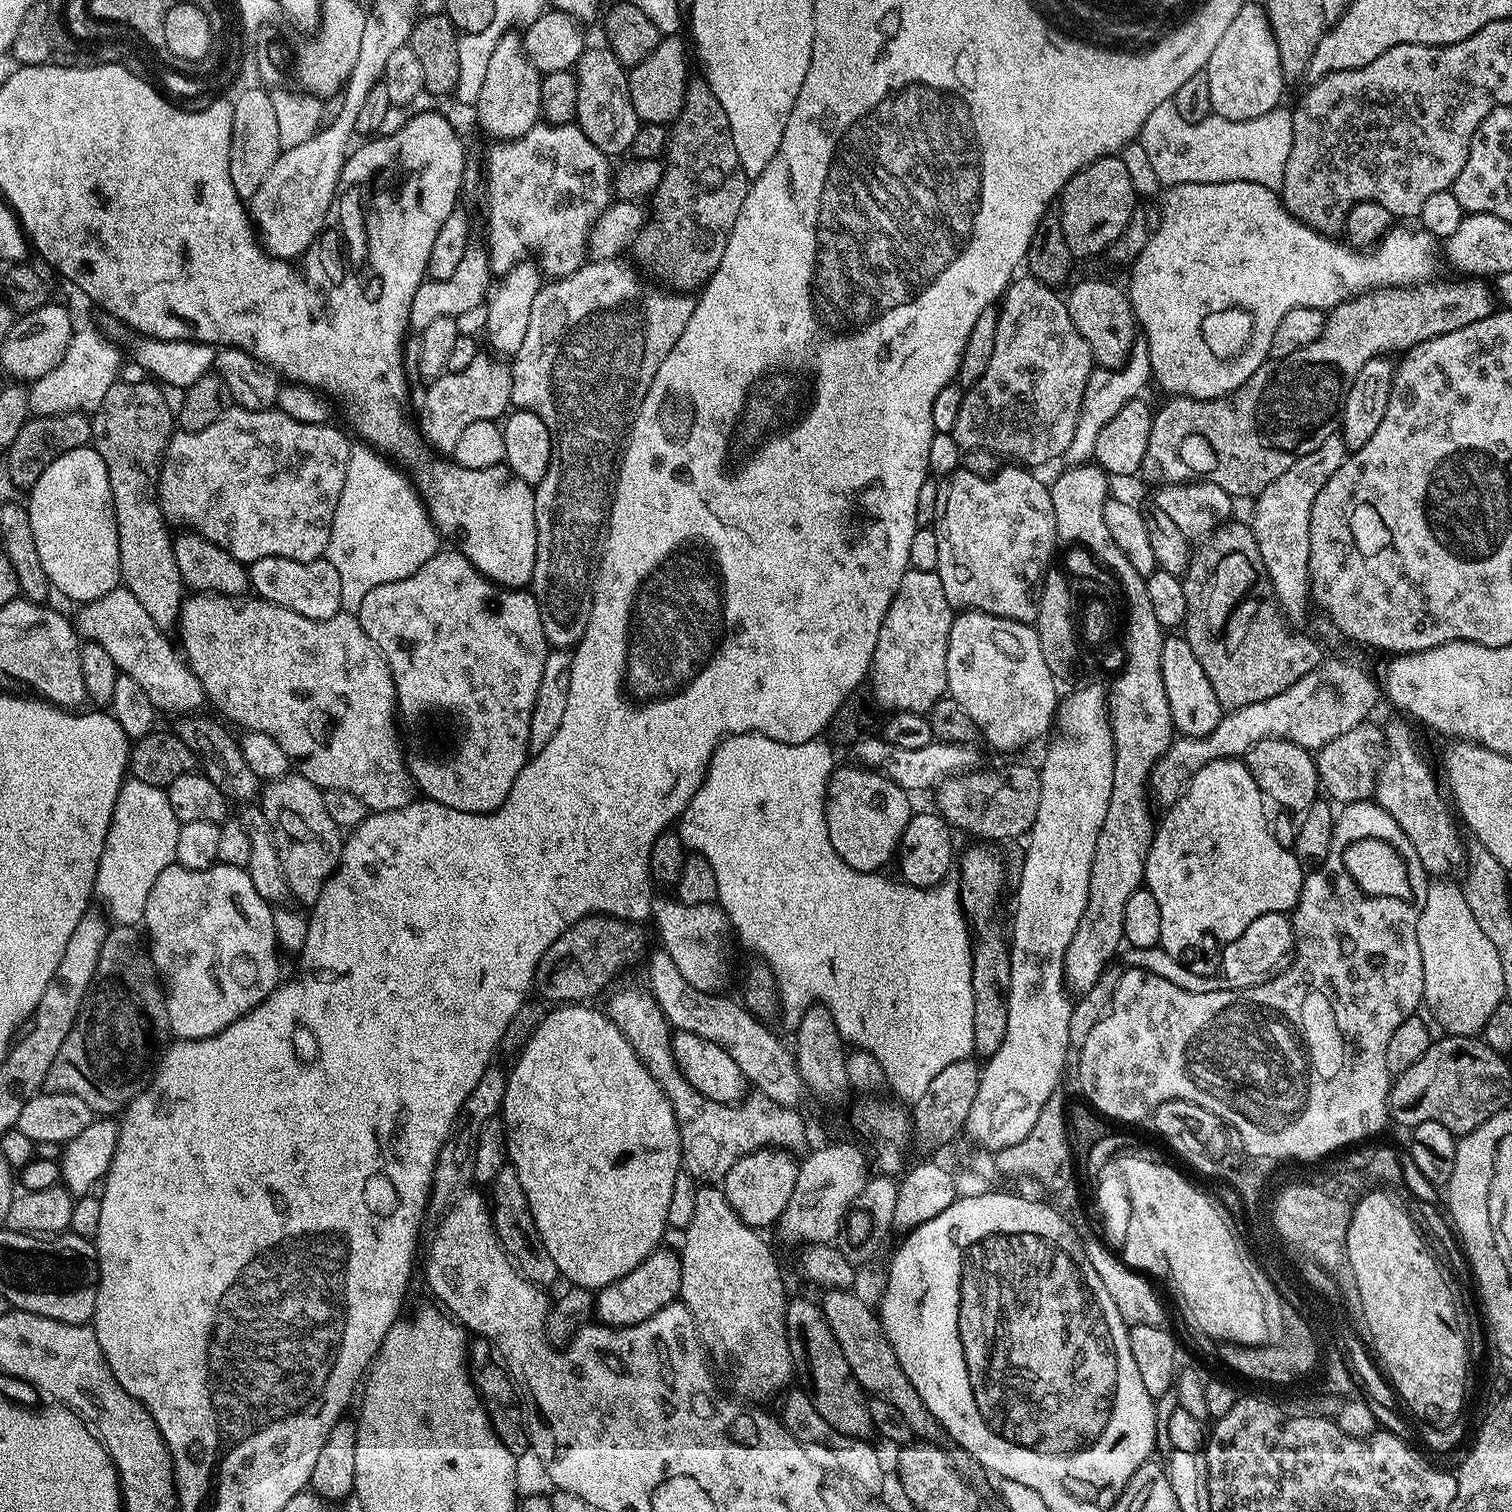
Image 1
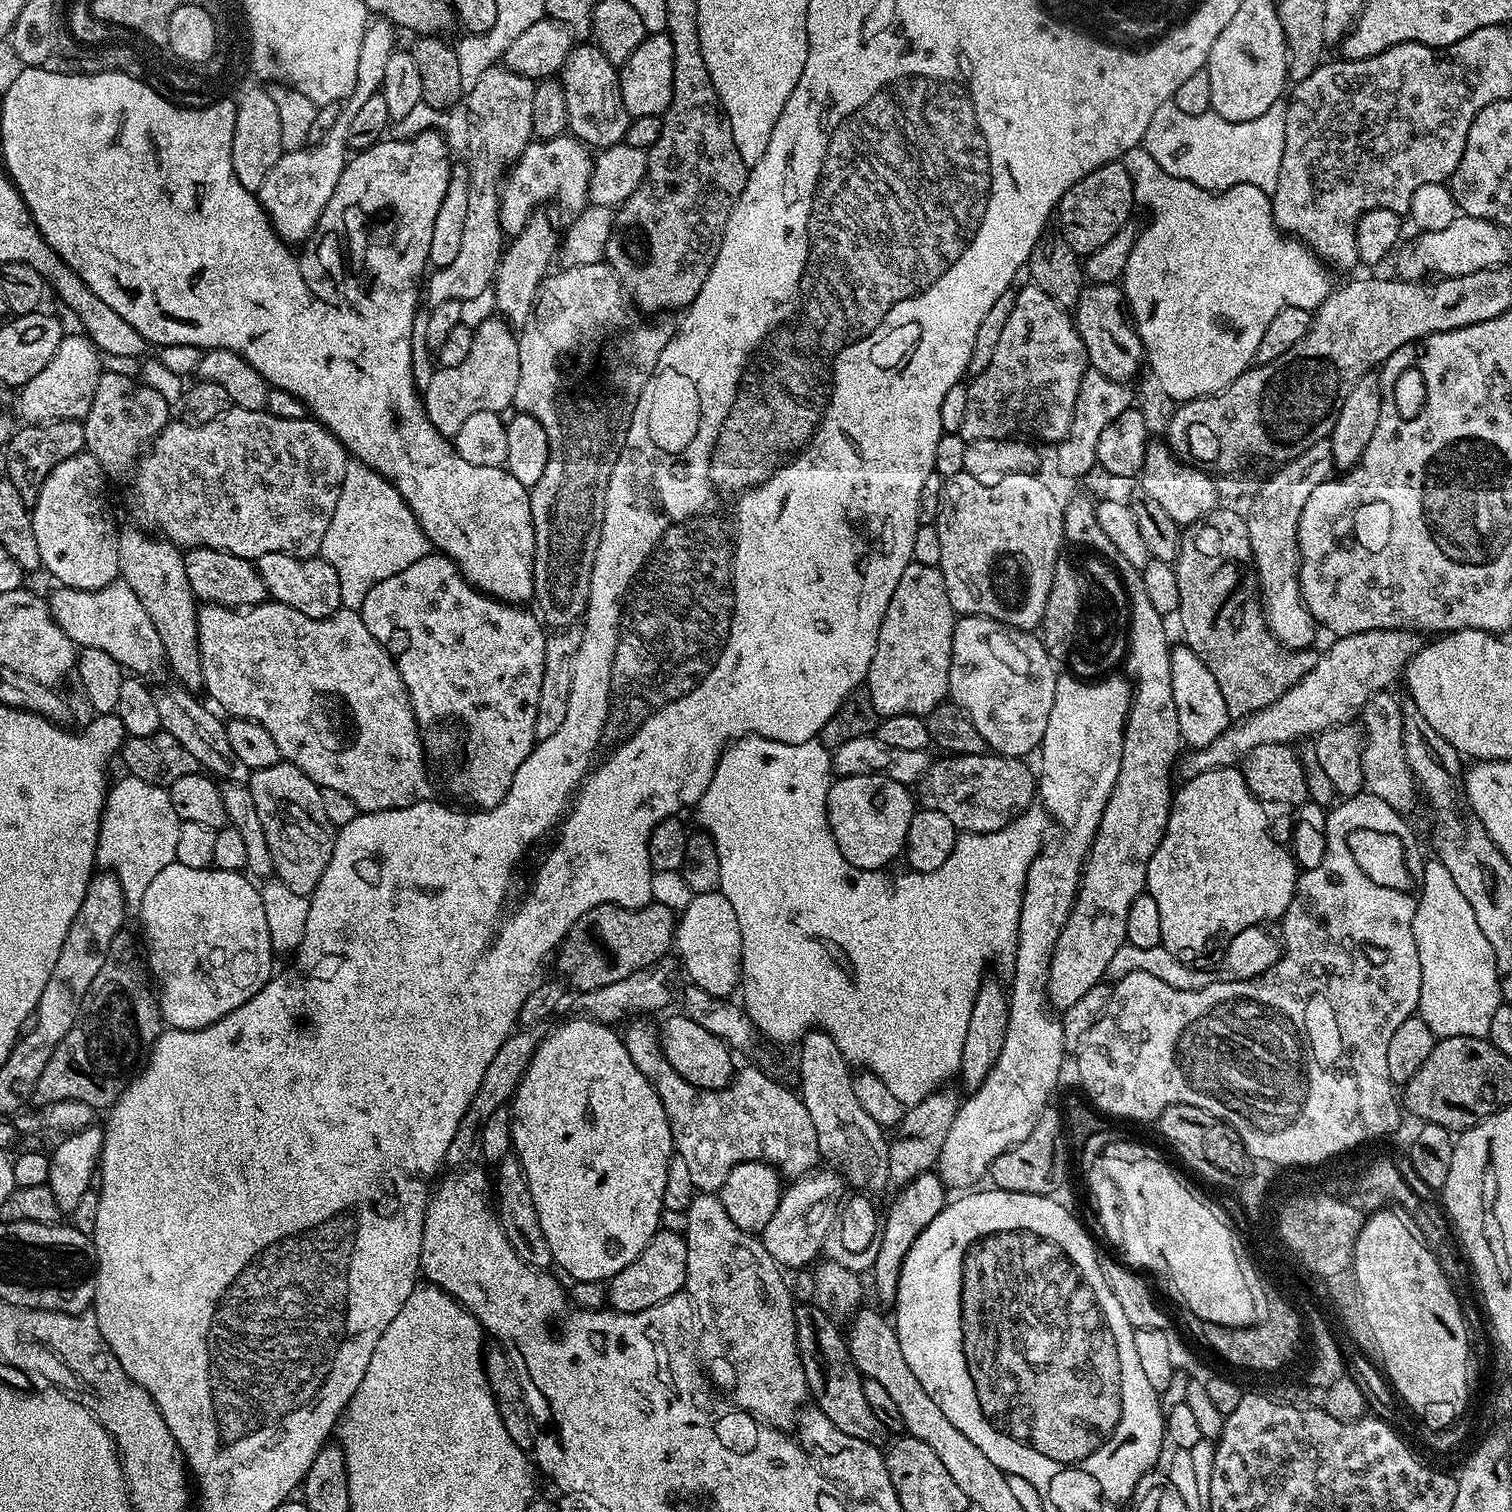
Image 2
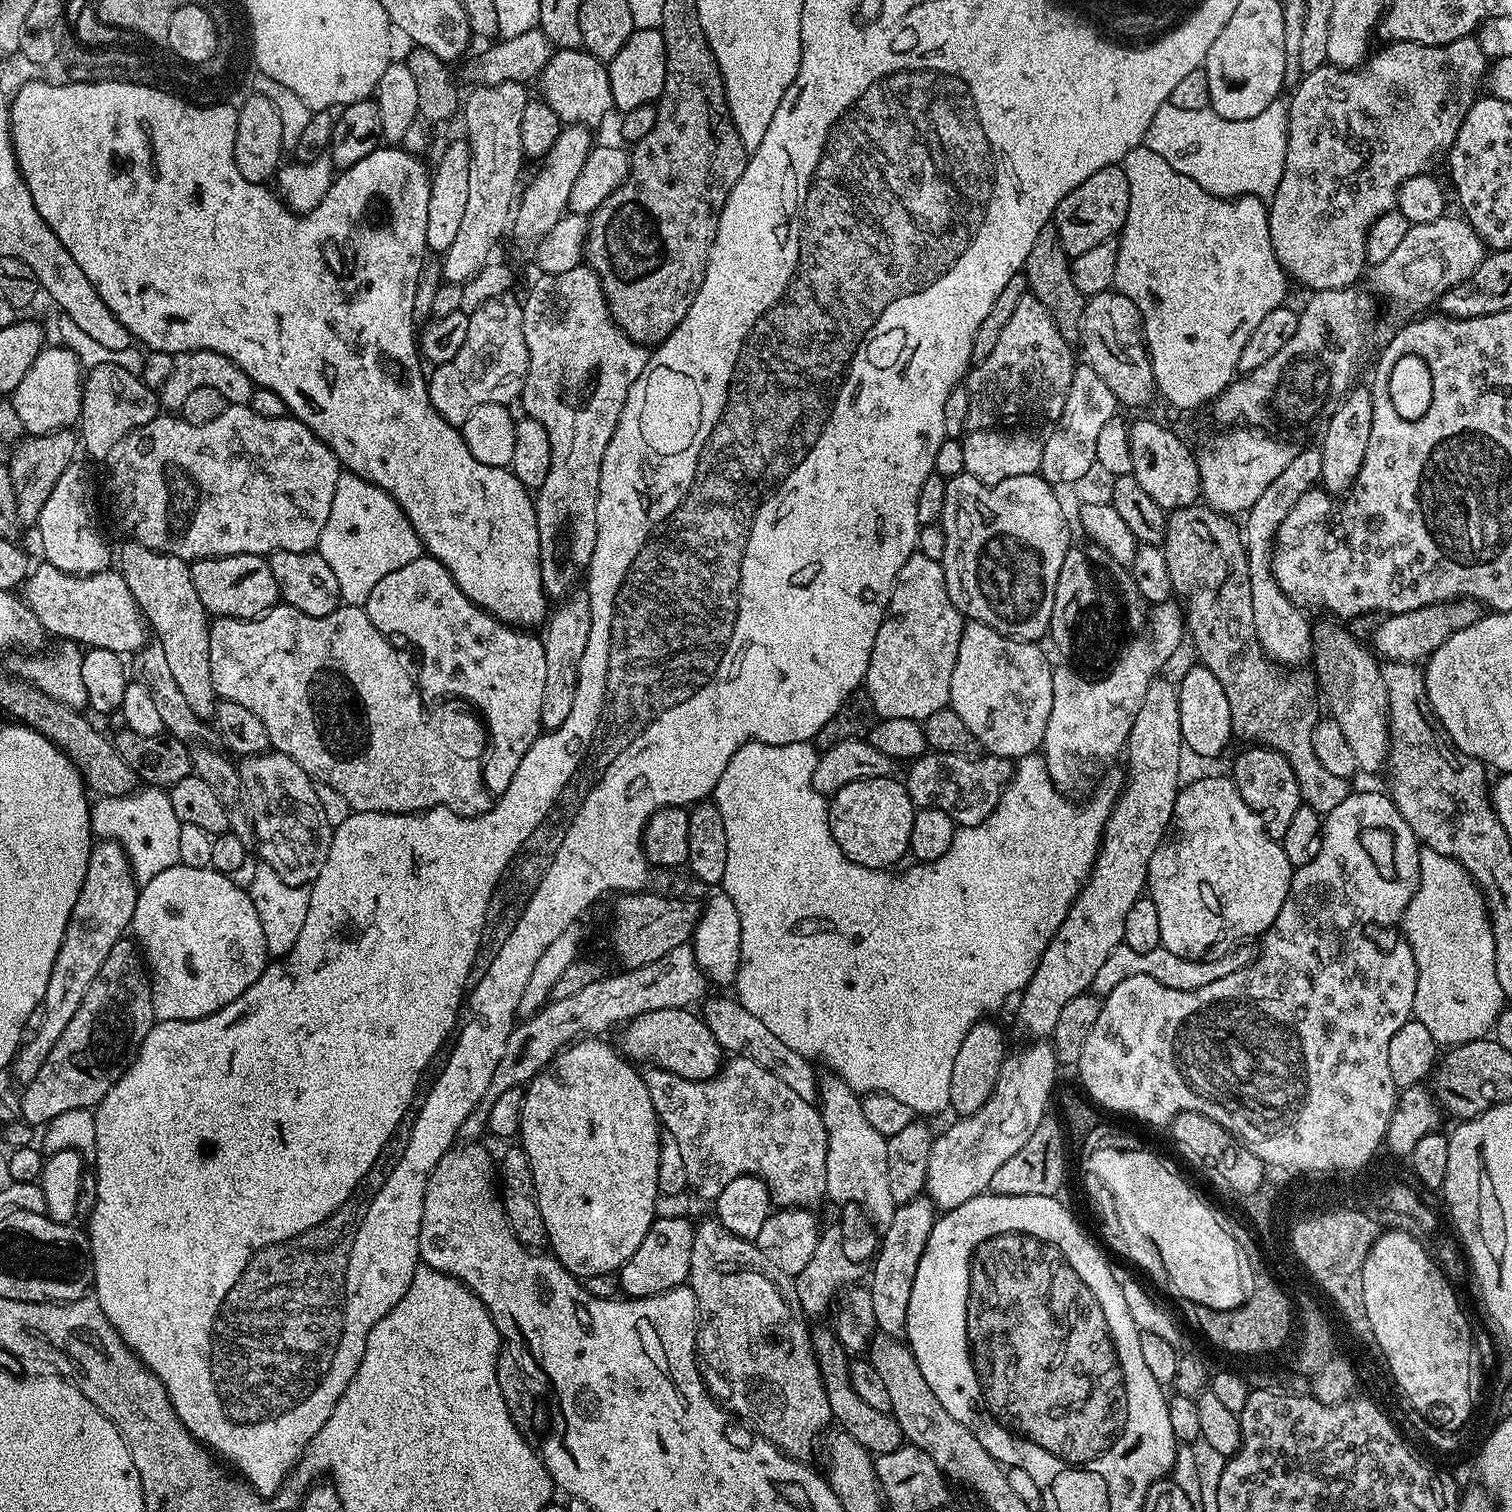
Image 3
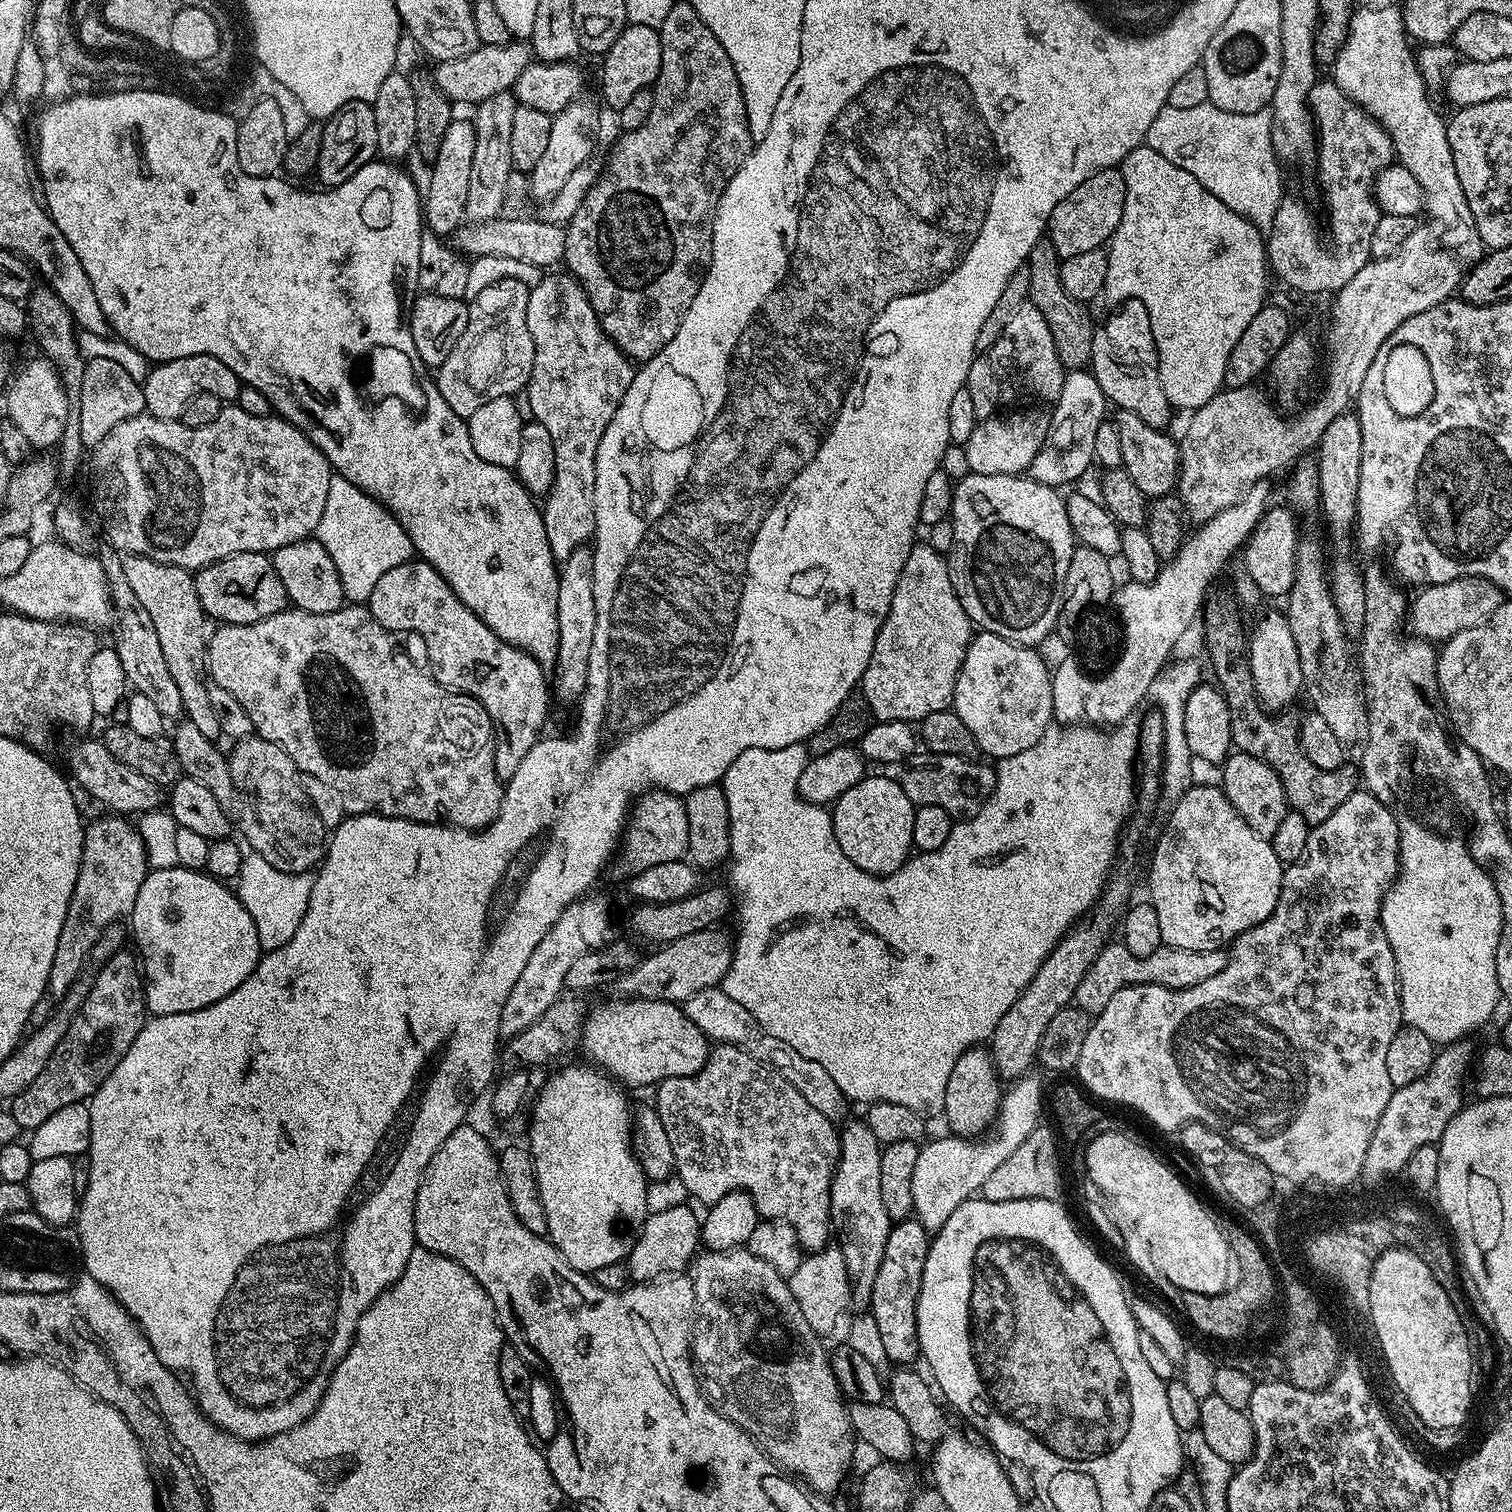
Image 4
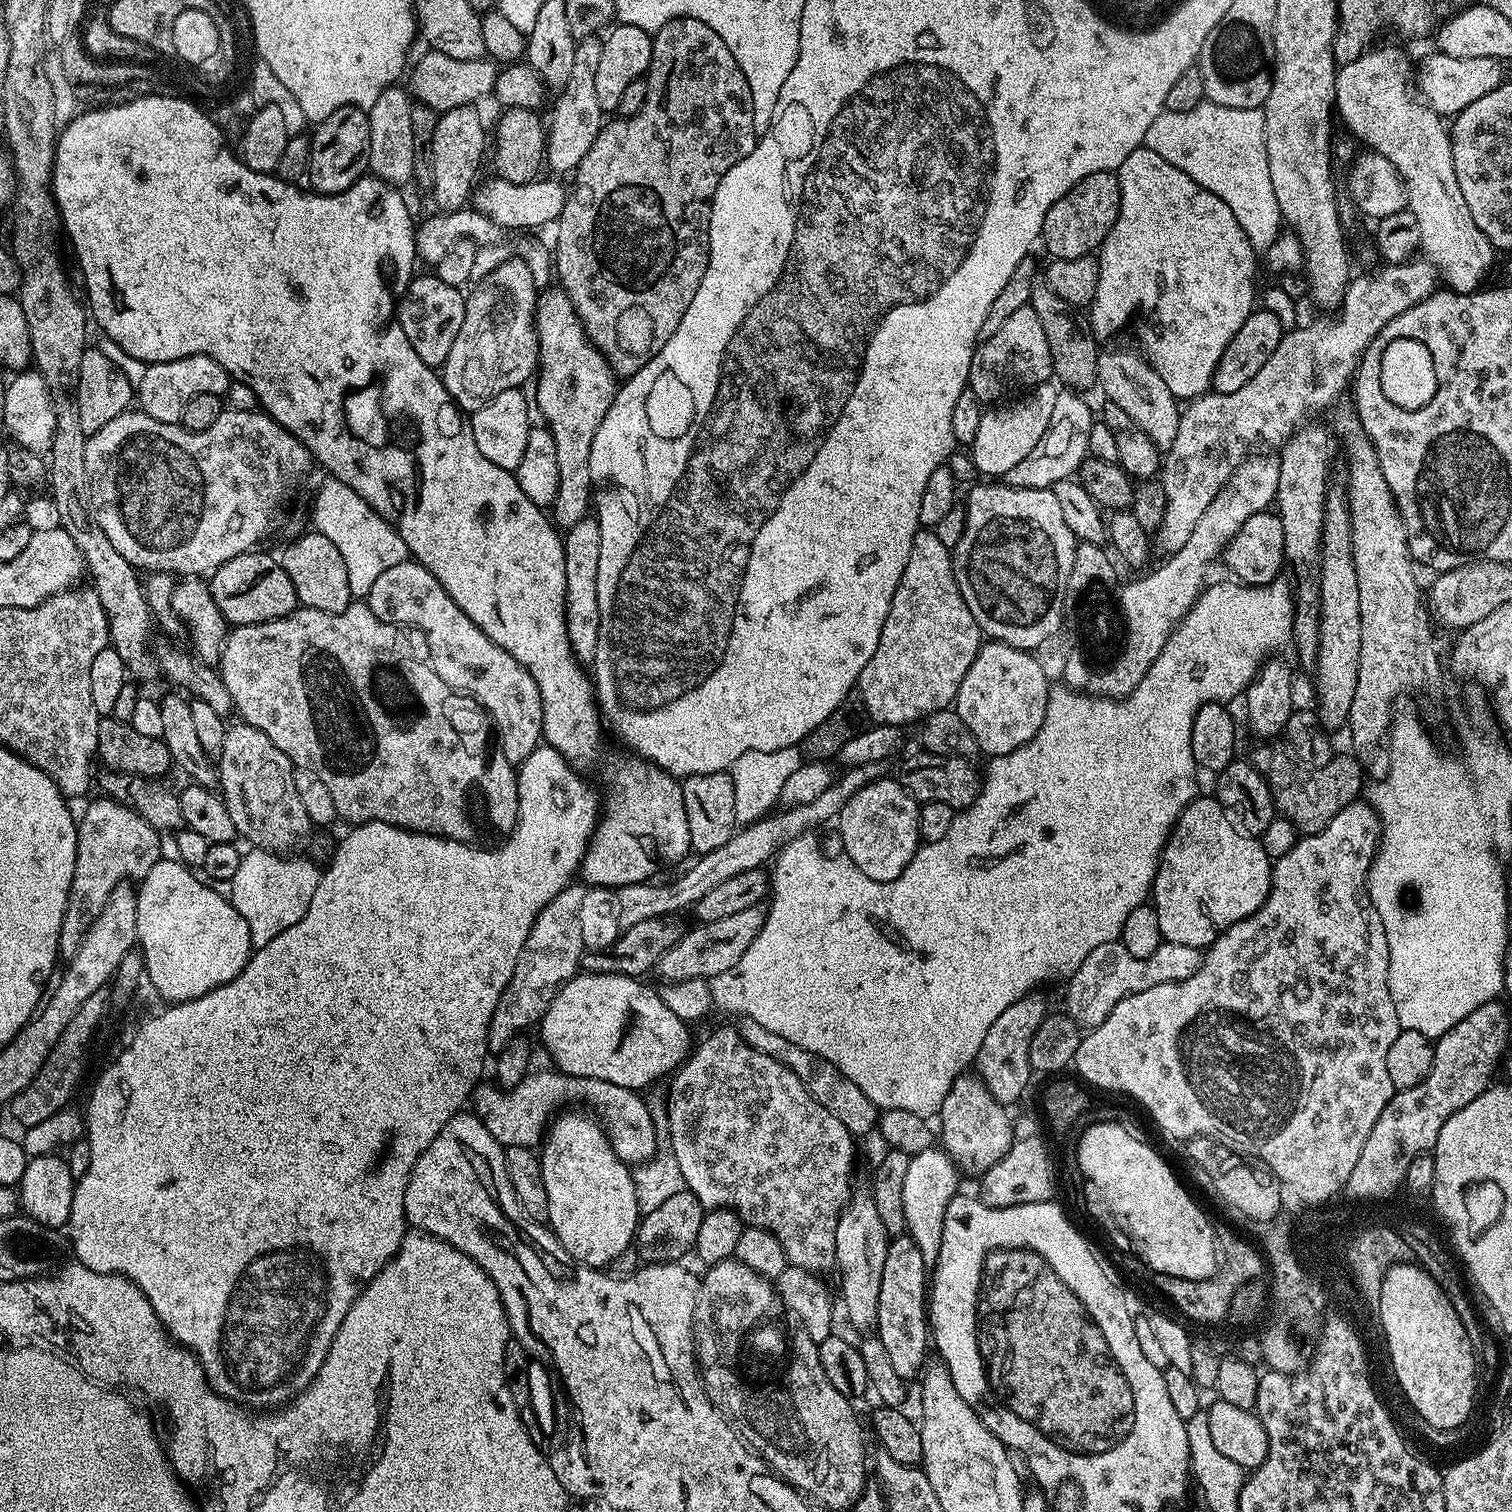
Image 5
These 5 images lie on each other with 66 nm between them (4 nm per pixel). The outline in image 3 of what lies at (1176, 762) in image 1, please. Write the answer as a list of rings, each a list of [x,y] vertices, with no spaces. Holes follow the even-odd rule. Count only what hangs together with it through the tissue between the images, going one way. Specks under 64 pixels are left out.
[[[1461,598],[1459,600],[1447,600],[1444,604],[1431,604],[1422,606],[1418,610],[1404,612],[1401,615],[1389,615],[1372,632],[1372,644],[1377,657],[1388,662],[1402,664],[1416,664],[1432,655],[1446,638],[1450,638],[1458,630],[1470,626],[1482,615],[1482,608],[1475,600]]]

